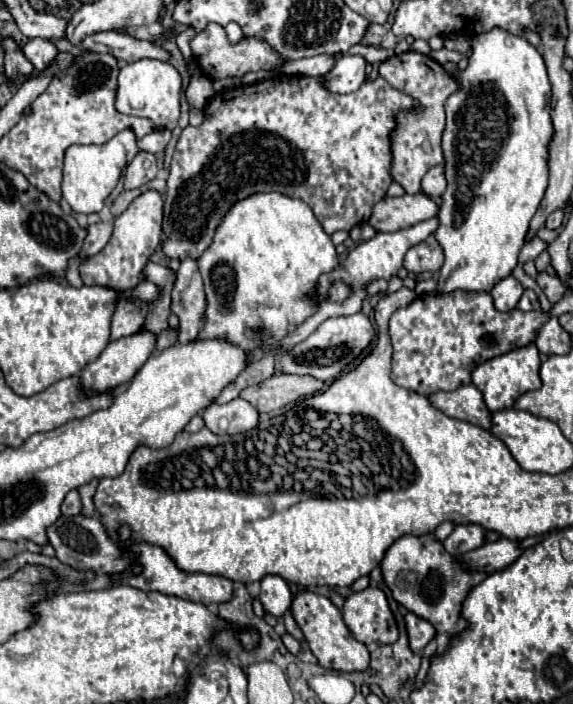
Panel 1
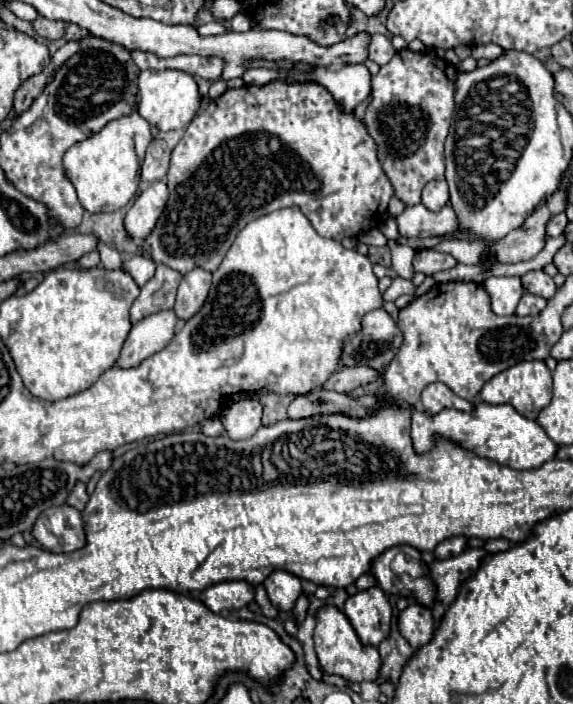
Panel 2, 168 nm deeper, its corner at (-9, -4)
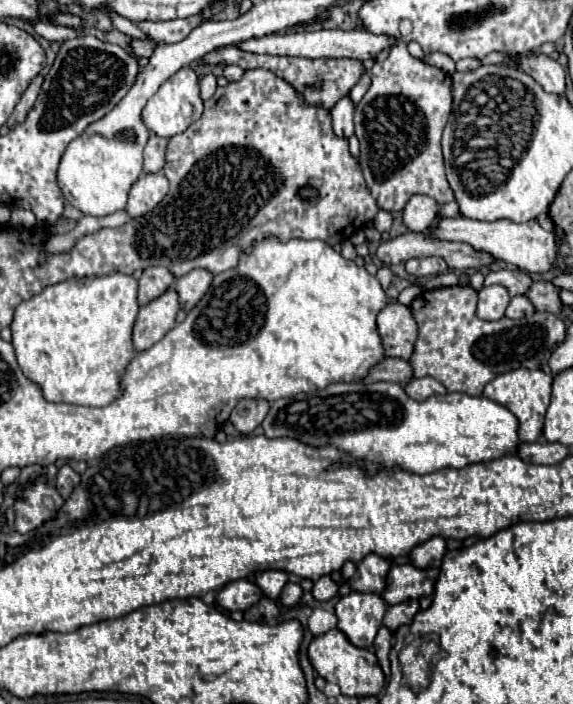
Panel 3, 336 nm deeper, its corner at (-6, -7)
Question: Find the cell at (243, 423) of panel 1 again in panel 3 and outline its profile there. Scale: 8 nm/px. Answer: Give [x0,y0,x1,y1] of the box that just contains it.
[231,398,269,434]

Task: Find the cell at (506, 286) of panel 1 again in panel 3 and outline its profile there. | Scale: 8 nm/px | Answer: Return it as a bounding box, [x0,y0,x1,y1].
[477,286,511,320]

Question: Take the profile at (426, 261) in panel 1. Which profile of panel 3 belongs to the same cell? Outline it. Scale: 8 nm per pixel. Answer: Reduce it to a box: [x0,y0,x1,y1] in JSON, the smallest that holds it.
[405,258,447,278]

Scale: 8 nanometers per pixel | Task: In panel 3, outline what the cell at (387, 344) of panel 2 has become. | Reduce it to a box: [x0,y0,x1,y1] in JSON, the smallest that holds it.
[377,304,419,360]

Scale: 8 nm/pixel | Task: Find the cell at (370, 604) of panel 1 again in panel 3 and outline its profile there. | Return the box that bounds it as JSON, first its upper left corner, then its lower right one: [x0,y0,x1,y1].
[335,592,387,648]

